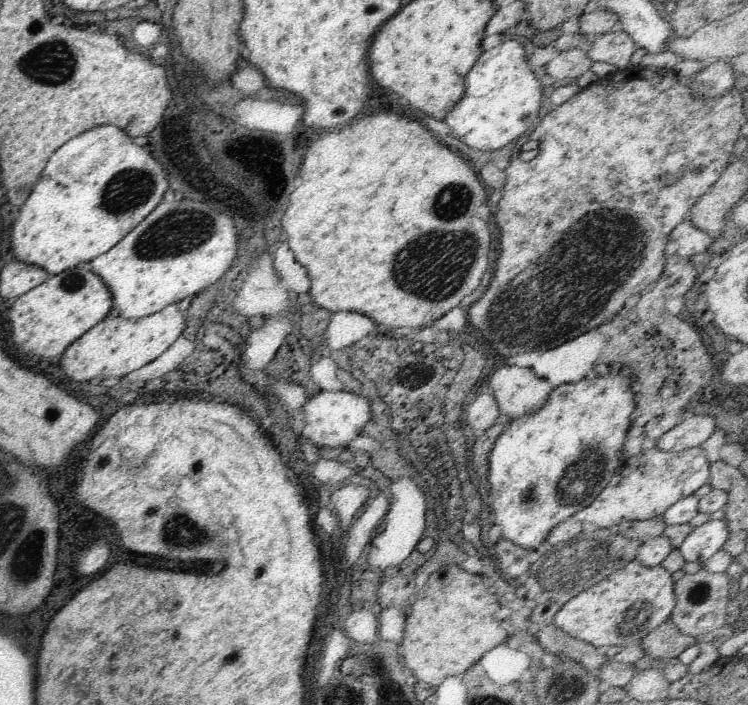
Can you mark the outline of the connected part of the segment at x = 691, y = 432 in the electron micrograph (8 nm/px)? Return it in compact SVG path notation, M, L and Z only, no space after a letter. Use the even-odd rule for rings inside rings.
M687 414L678 426L659 437L655 447L664 453L682 453L701 447L717 430L716 417L709 414Z

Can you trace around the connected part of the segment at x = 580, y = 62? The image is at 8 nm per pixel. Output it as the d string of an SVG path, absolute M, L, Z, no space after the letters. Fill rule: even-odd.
M581 49L559 52L546 64L546 75L551 80L560 82L568 78L578 78L590 70L593 62Z

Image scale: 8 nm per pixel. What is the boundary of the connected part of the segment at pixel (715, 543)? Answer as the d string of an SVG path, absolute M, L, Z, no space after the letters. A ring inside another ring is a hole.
M724 518L710 520L688 534L685 542L679 547L680 555L688 563L705 564L721 550L729 538L729 533L730 530Z

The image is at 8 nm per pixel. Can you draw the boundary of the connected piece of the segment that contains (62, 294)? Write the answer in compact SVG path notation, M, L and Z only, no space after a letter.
M90 264L74 266L63 273L51 275L46 282L6 306L4 314L8 322L10 346L20 356L56 358L85 332L98 326L98 322L102 322L112 308L112 290L108 290L102 278L90 270Z

